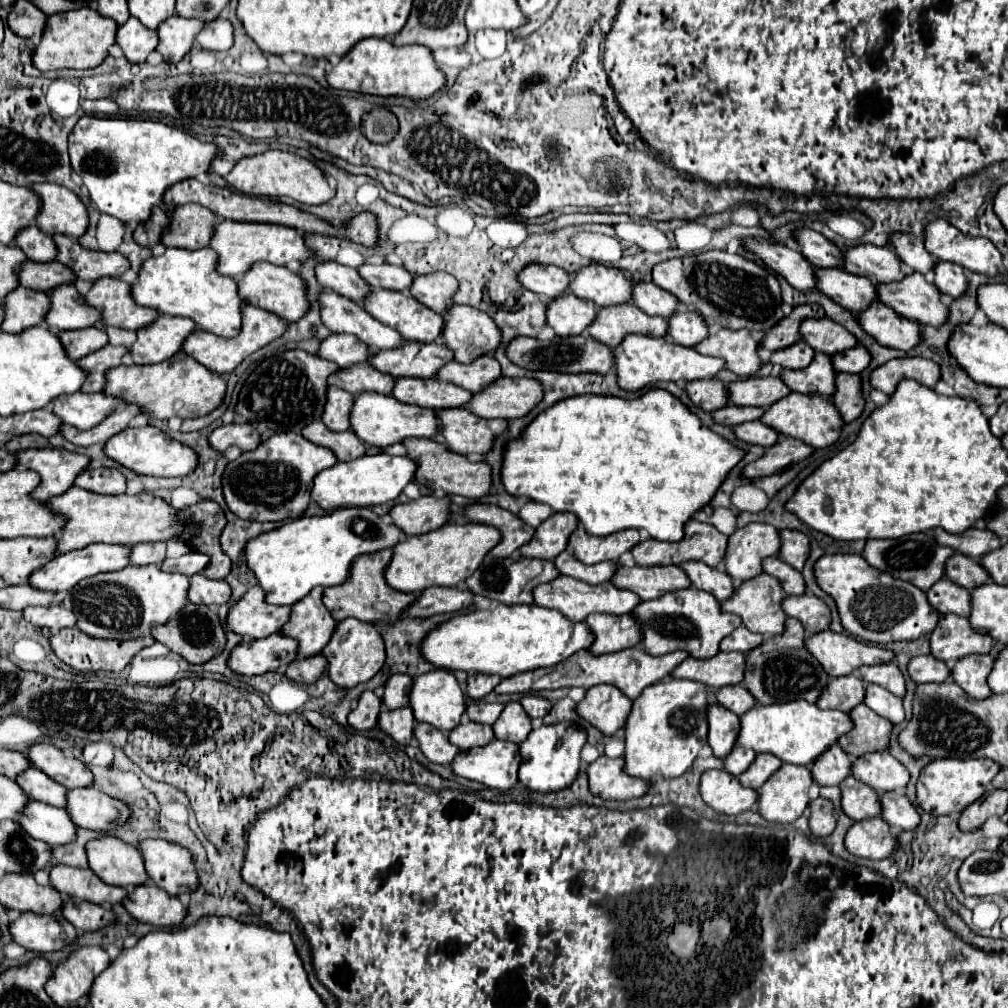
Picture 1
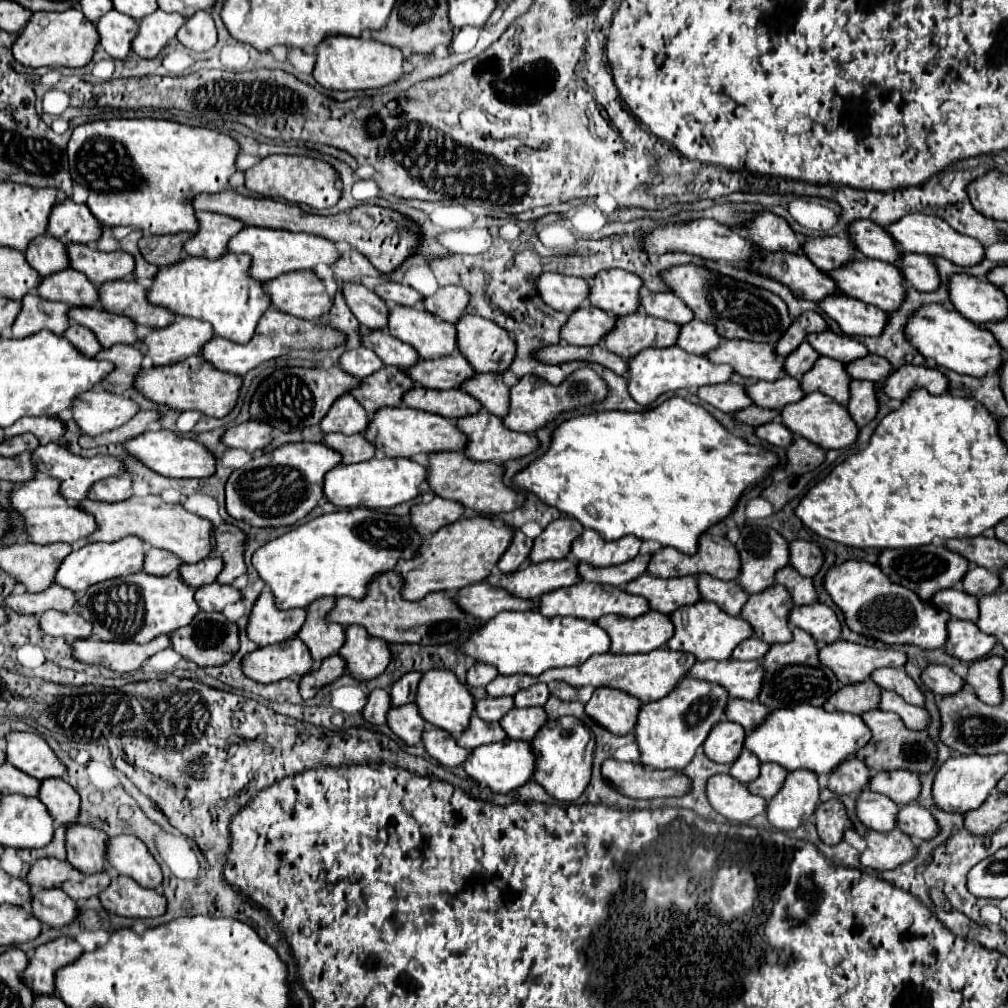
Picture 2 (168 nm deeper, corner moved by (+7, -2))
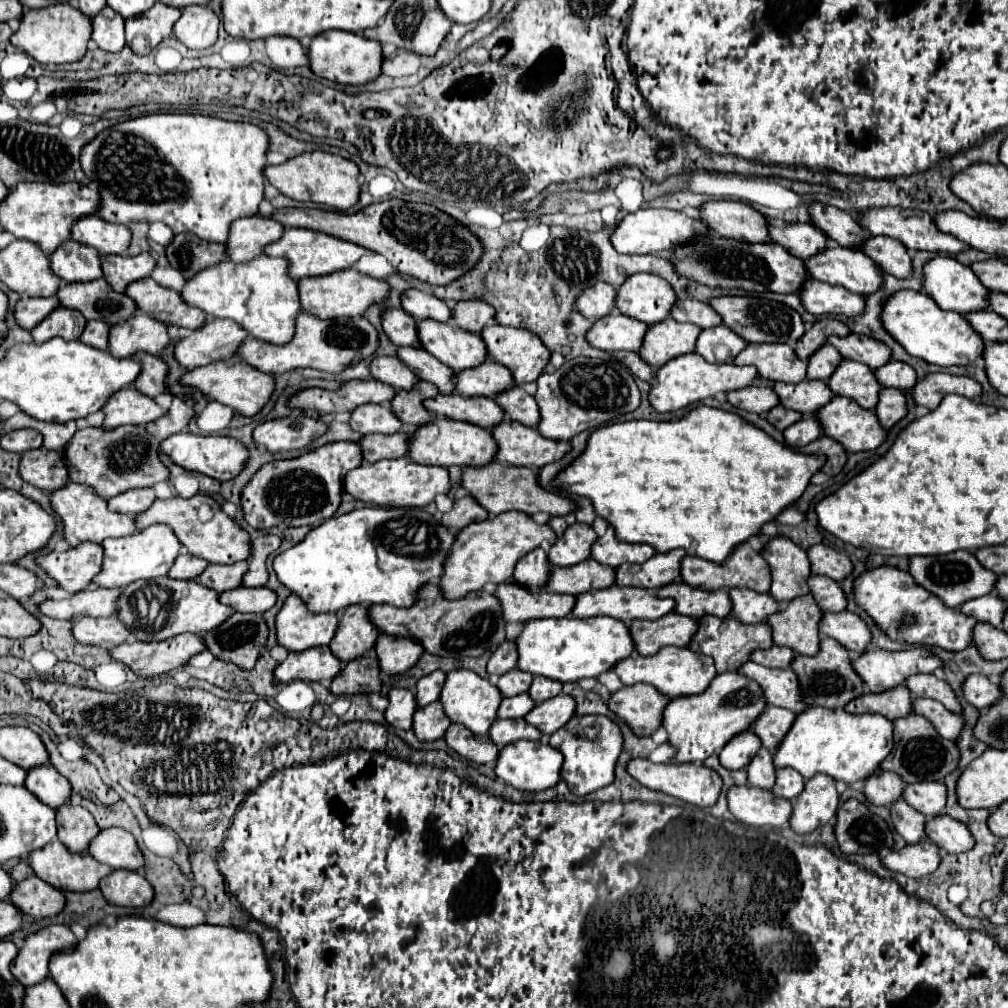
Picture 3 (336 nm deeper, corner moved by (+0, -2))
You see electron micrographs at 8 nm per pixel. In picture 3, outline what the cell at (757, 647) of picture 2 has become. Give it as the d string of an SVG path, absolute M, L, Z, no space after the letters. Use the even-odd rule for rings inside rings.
M773 646L769 650L757 650L751 656L753 662L757 662L761 666L767 666L767 668L789 668L793 658L795 658L793 650L779 648L779 646Z

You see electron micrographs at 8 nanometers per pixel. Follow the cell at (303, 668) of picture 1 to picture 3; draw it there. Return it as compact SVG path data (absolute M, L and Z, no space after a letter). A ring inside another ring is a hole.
M371 652L371 664L369 654L351 660L345 664L343 672L331 682L329 690L337 696L349 696L349 694L375 694L381 692L381 678L379 678L379 662L375 652ZM371 674L371 680L369 680Z

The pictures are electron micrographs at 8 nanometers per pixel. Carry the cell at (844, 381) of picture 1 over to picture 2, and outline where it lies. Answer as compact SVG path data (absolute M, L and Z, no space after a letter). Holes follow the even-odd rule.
M852 380L850 382L850 400L846 404L846 410L850 412L852 420L858 426L866 426L876 416L876 410L878 410L874 382Z

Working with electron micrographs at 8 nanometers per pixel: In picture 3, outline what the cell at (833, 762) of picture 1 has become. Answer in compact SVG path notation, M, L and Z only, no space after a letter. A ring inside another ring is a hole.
M879 770L869 782L865 782L865 796L875 806L891 806L893 802L901 800L905 786L907 784L899 774Z

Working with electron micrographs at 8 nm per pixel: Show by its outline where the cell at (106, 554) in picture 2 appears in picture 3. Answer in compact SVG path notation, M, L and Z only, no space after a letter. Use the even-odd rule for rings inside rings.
M153 524L145 530L139 530L133 536L107 538L103 542L103 550L105 550L103 568L101 574L97 574L97 578L93 580L93 584L101 588L123 588L135 580L151 580L167 576L177 554L181 552L181 542L173 534L173 530L169 530L167 524Z

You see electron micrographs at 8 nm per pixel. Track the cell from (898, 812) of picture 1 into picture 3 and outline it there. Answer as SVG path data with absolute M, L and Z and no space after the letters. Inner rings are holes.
M947 814L929 820L929 840L947 854L961 854L975 846L975 838L971 830L963 822Z

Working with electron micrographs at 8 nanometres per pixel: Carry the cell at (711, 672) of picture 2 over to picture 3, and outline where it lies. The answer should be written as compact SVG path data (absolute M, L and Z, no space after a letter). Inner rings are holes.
M747 662L741 668L741 672L745 676L753 678L753 682L757 682L763 688L767 704L793 710L795 714L801 714L807 708L807 704L803 702L803 696L801 696L799 678L791 668L769 670L755 662Z

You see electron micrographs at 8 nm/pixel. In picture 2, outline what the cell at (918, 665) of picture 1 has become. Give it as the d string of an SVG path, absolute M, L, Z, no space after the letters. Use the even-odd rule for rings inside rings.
M932 664L932 666L924 668L920 678L922 678L924 686L930 688L936 696L954 694L964 686L964 680L958 674L954 674L948 666L942 666L942 664Z

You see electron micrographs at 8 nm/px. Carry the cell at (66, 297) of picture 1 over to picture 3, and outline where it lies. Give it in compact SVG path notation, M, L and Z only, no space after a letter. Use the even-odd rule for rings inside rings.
M135 314L125 326L111 326L109 352L115 358L129 358L135 352L159 356L169 344L171 336L167 324L145 314Z

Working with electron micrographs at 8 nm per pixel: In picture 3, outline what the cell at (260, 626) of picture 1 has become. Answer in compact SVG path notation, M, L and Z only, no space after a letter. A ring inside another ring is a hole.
M291 594L277 614L277 640L295 652L327 646L337 632L337 622L337 614L315 614L299 596Z

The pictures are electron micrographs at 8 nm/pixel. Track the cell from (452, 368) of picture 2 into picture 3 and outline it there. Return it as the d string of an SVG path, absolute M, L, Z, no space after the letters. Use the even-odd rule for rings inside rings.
M487 360L481 368L463 370L457 374L455 392L461 396L487 396L495 398L497 394L515 386L515 380L503 364Z

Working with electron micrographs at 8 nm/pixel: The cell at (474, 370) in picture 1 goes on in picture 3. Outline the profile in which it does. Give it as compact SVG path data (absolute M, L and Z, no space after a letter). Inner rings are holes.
M517 386L517 390L509 390L509 394L499 394L495 402L505 410L505 414L511 420L517 420L525 426L537 426L539 424L539 406L533 396L529 396L523 388Z

